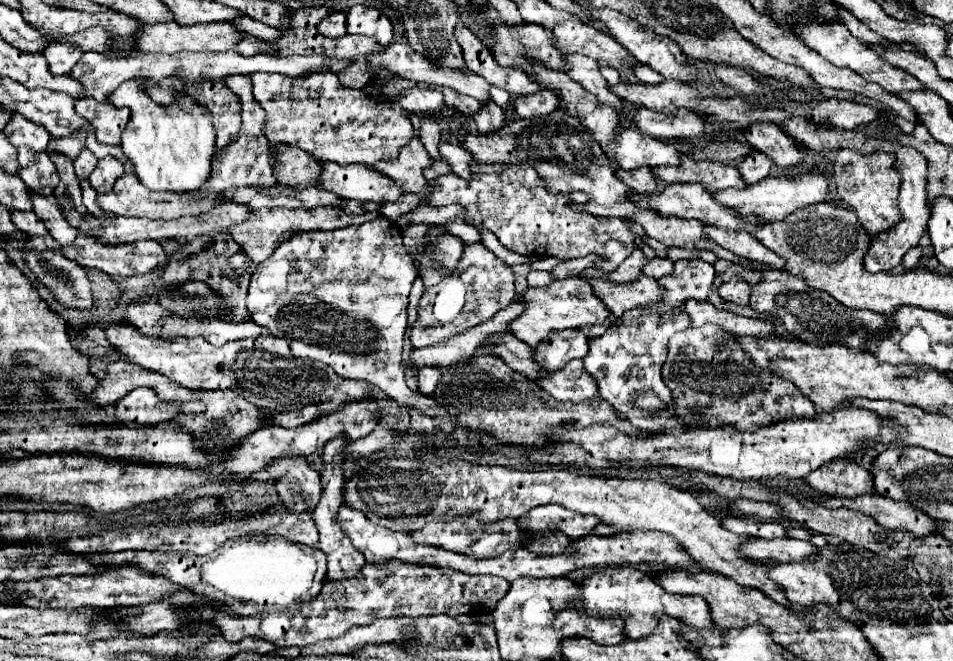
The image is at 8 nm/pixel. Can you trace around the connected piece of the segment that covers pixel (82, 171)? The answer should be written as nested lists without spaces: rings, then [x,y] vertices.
[[[84,147],[80,157],[74,161],[74,169],[76,169],[78,179],[88,179],[90,173],[96,169],[96,163],[98,163],[98,159],[94,157],[94,153]]]

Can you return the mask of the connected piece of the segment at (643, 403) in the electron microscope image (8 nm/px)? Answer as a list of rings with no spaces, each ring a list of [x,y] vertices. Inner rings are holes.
[[[644,393],[644,395],[634,395],[634,405],[642,409],[660,409],[662,403],[654,393]]]

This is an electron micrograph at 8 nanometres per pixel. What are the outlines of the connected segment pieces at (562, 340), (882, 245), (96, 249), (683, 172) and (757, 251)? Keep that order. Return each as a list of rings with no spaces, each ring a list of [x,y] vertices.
[[[580,329],[562,330],[556,333],[556,337],[550,337],[550,341],[546,341],[544,345],[538,345],[534,353],[540,365],[544,365],[550,373],[556,373],[568,361],[586,357],[588,339]]]
[[[888,141],[888,149],[892,149],[892,153],[896,153],[896,163],[898,169],[902,173],[902,183],[900,183],[900,195],[898,195],[898,205],[900,205],[900,213],[902,213],[902,221],[898,221],[896,225],[892,225],[888,231],[878,233],[872,239],[872,247],[864,259],[864,267],[868,271],[890,271],[892,267],[900,265],[902,255],[918,245],[922,233],[926,231],[926,223],[930,219],[930,207],[926,203],[926,173],[928,173],[928,163],[924,161],[924,157],[920,157],[920,153],[916,153],[916,149],[908,149],[904,145],[898,145],[896,141]]]
[[[80,235],[76,239],[76,245],[68,245],[68,249],[60,249],[60,245],[56,245],[52,241],[52,237],[30,237],[28,247],[36,247],[36,249],[54,249],[60,251],[62,255],[70,257],[72,261],[80,263],[82,267],[96,267],[112,277],[132,277],[132,275],[142,275],[148,273],[156,267],[162,267],[168,261],[168,255],[162,251],[158,241],[146,239],[146,241],[136,241],[136,243],[122,243],[122,245],[96,245],[96,241],[88,241],[88,237]]]
[[[682,155],[682,165],[660,167],[660,169],[654,169],[654,173],[666,183],[700,183],[710,193],[728,189],[728,187],[736,187],[736,189],[746,187],[738,167],[724,167],[712,161],[696,161],[684,155]]]
[[[706,223],[706,229],[708,229],[708,237],[710,237],[712,241],[716,241],[720,247],[730,249],[730,251],[734,251],[736,255],[746,257],[746,259],[750,259],[750,261],[766,263],[766,265],[770,265],[772,269],[778,269],[778,271],[784,269],[784,259],[778,257],[778,255],[776,255],[774,251],[770,251],[768,247],[764,247],[754,235],[750,235],[750,233],[722,231],[722,229],[716,229],[714,225],[708,225],[708,223]]]

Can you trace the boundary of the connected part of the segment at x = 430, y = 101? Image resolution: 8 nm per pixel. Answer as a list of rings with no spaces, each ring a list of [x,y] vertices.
[[[418,87],[406,89],[400,95],[400,105],[404,105],[404,109],[408,109],[410,113],[430,113],[434,109],[440,109],[444,105],[444,95],[438,89],[428,89],[422,91]]]

